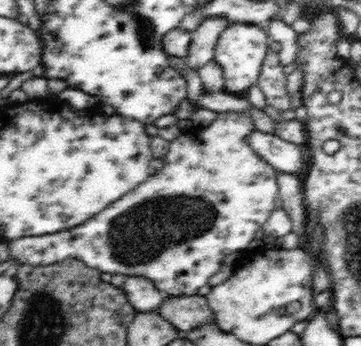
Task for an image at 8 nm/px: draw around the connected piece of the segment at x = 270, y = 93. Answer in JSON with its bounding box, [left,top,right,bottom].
[257,49,291,113]

